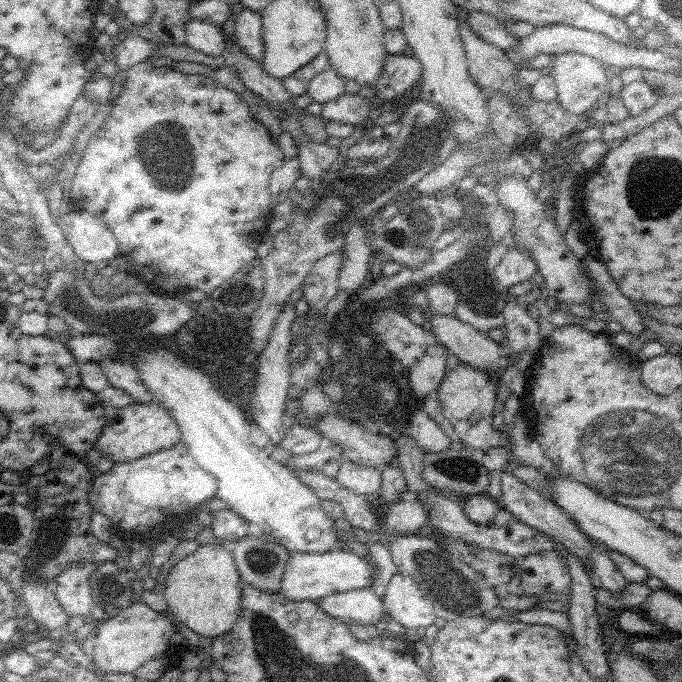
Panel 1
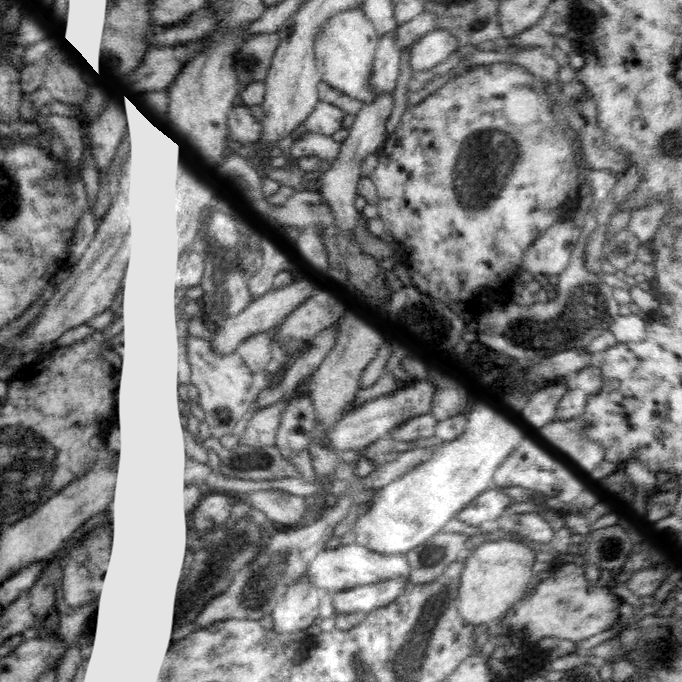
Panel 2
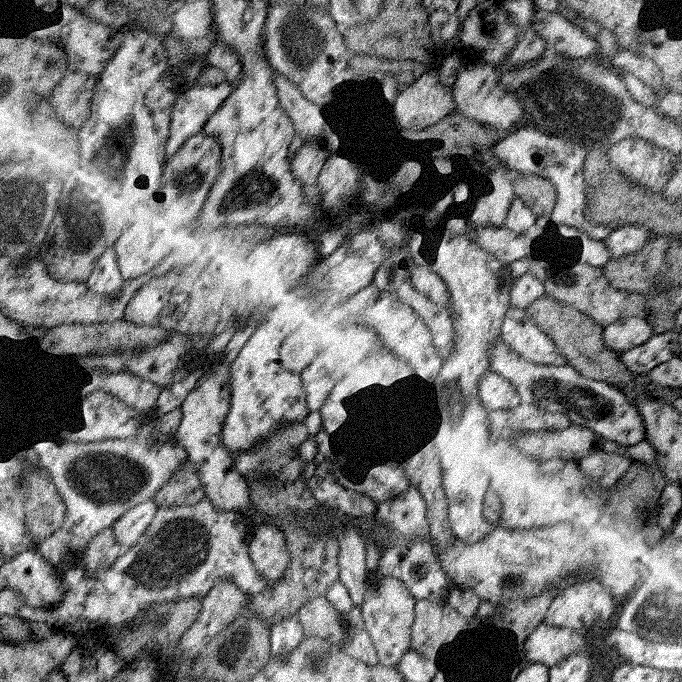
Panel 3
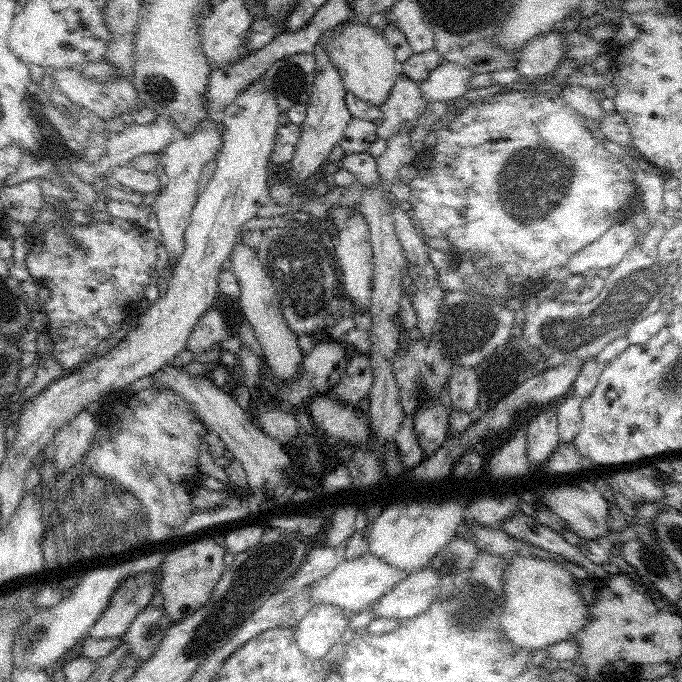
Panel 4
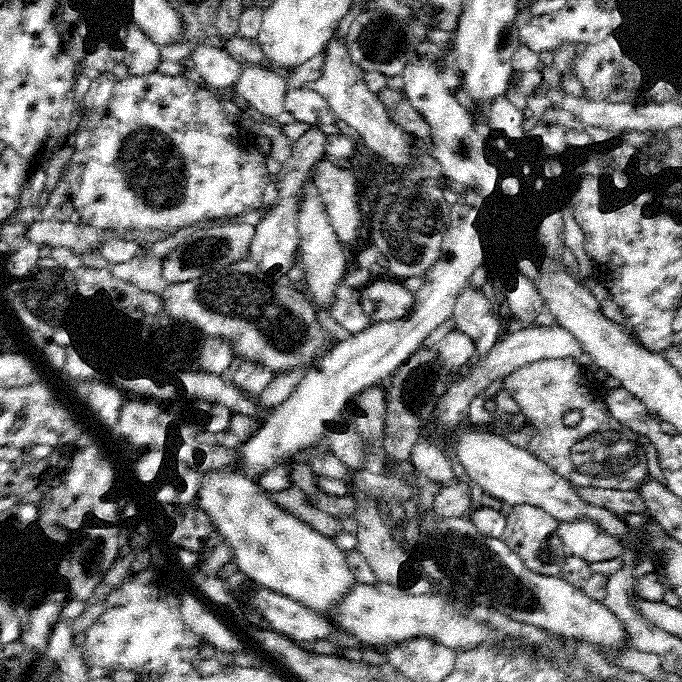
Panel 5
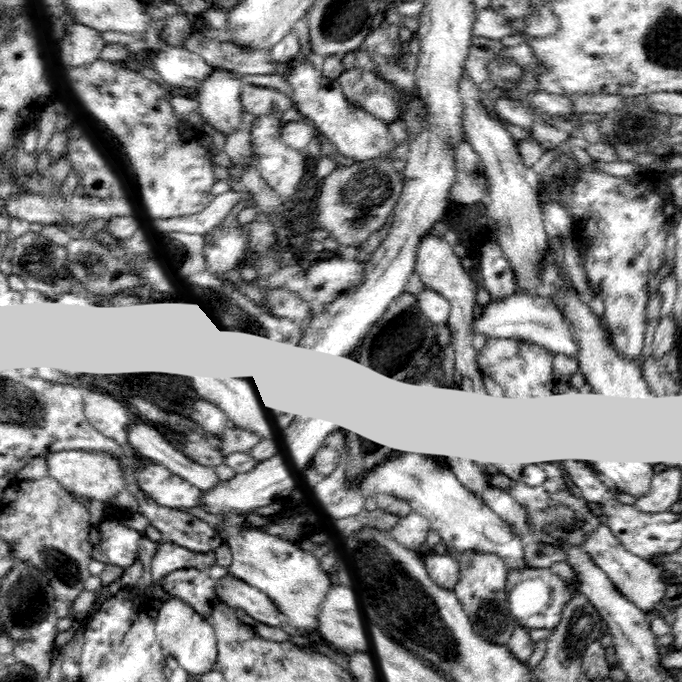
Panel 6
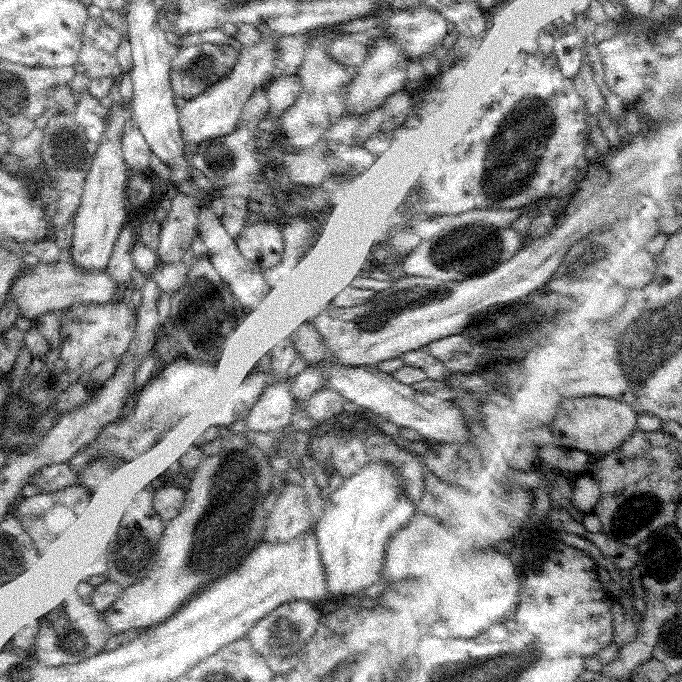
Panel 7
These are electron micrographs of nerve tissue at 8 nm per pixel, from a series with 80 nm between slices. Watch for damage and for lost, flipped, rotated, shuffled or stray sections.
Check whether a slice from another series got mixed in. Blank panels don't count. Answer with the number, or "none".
3

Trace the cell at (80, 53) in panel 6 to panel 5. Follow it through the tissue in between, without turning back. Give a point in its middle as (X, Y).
(141, 56)

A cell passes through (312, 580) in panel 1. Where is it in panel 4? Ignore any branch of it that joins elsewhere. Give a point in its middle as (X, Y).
(356, 585)

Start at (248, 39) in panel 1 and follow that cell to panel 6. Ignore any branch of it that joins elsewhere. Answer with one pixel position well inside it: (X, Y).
(218, 94)

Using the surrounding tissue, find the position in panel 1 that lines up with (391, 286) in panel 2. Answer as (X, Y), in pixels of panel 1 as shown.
(267, 264)

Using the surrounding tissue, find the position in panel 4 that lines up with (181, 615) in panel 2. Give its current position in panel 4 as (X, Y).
(218, 631)

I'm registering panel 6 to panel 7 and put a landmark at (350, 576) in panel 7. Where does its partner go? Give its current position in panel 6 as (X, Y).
(300, 622)

